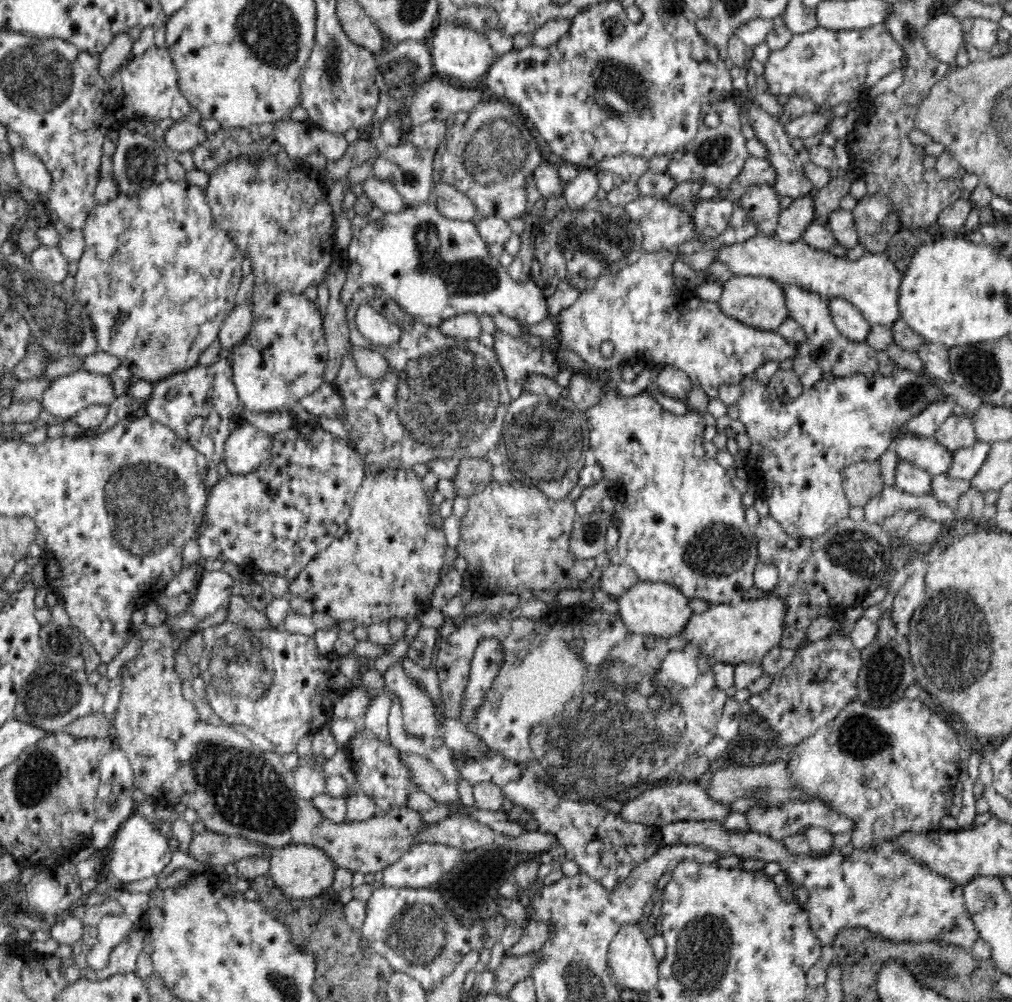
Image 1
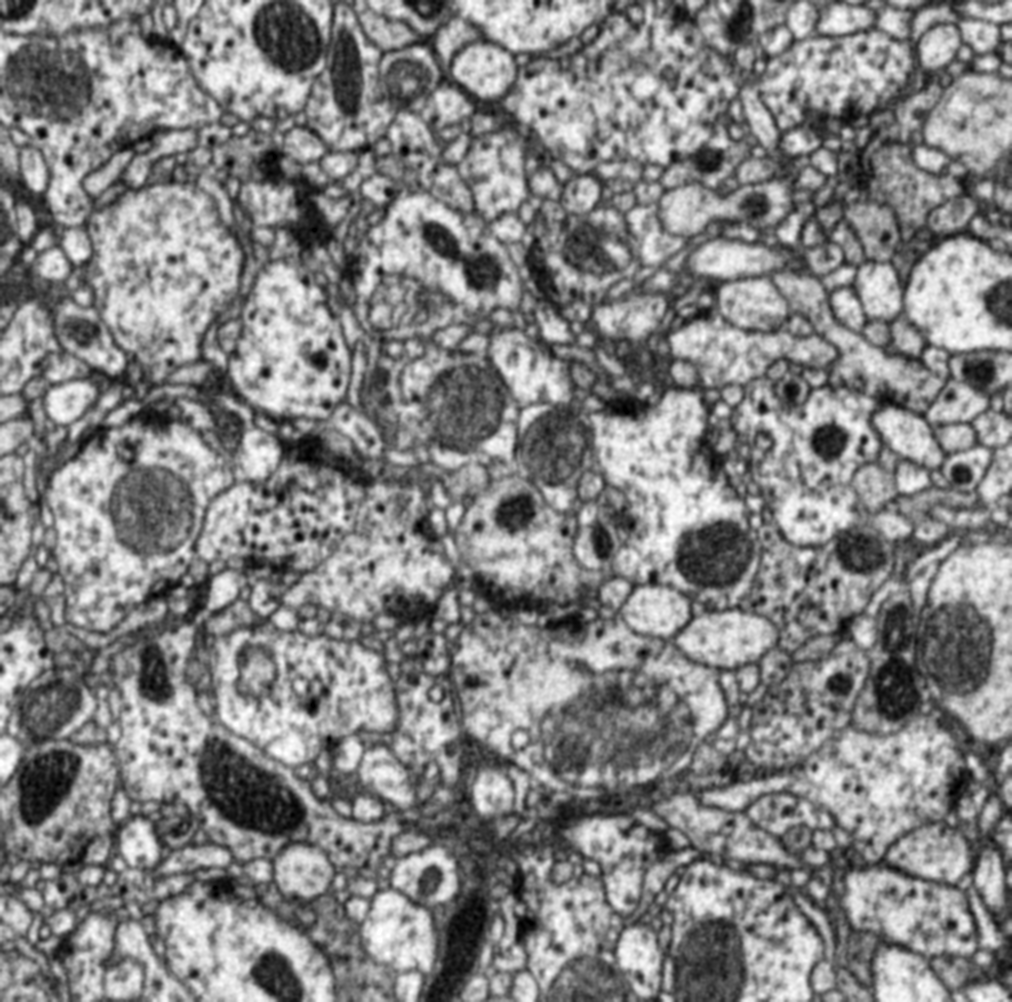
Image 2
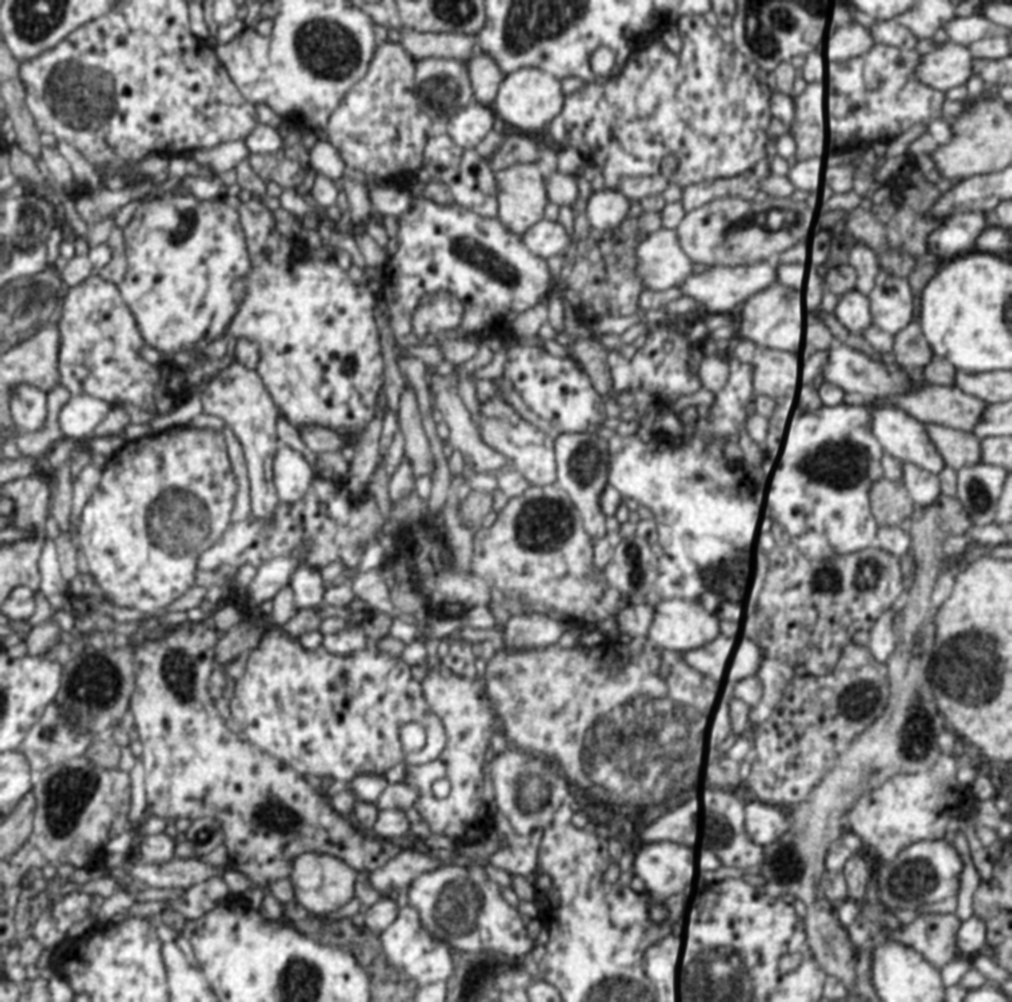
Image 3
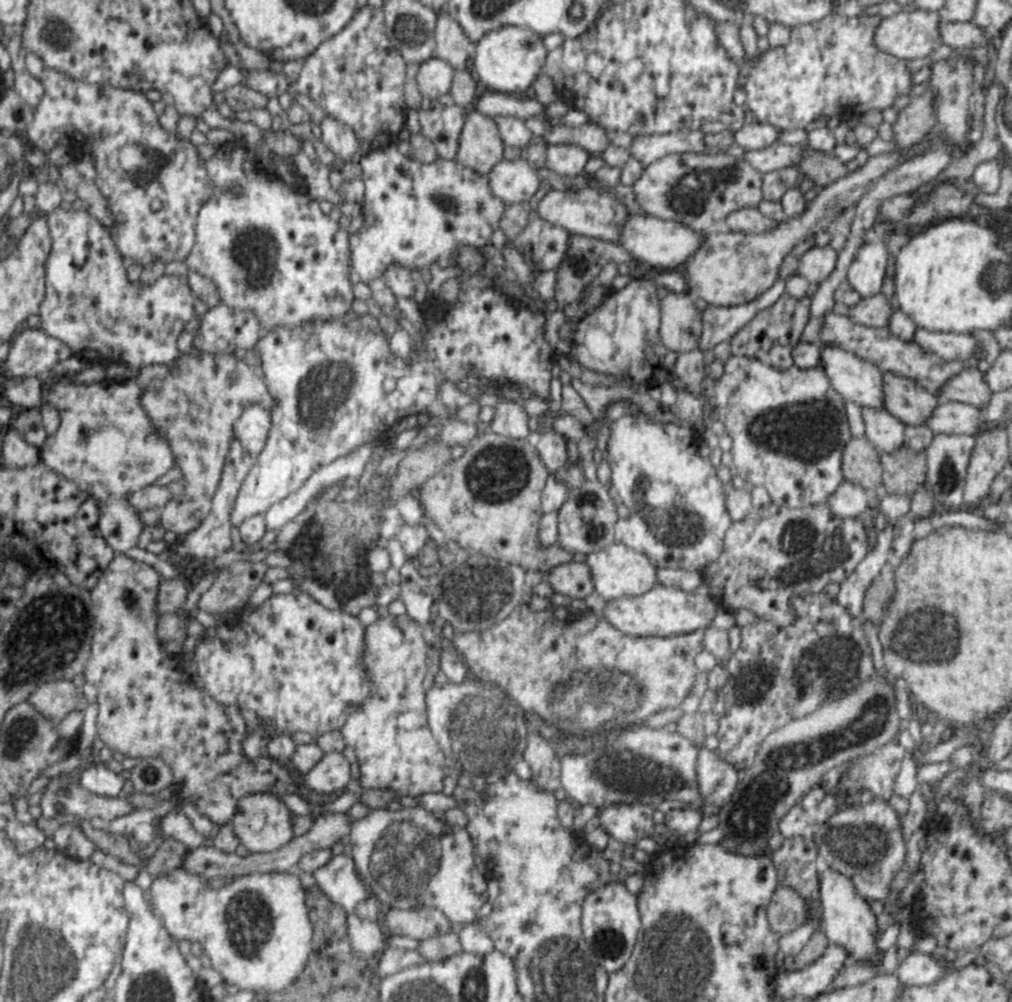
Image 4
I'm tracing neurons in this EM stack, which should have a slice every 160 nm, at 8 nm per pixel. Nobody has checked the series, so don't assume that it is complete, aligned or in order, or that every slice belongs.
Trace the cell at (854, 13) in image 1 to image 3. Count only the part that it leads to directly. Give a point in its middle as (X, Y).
(852, 41)

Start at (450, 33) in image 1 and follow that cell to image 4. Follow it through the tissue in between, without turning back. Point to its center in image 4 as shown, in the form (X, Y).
(506, 61)

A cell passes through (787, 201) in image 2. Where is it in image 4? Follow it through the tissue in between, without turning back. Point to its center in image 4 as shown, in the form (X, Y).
(699, 190)

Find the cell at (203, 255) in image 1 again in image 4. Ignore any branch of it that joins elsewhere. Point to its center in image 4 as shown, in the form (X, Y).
(155, 183)

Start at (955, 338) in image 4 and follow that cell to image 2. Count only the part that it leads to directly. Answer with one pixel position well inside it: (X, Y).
(994, 370)

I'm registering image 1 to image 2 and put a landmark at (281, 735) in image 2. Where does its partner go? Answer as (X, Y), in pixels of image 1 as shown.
(268, 729)

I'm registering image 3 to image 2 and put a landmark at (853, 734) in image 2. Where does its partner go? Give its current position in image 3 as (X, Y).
(871, 752)

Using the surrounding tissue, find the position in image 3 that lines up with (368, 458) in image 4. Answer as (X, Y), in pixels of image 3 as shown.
(404, 510)

